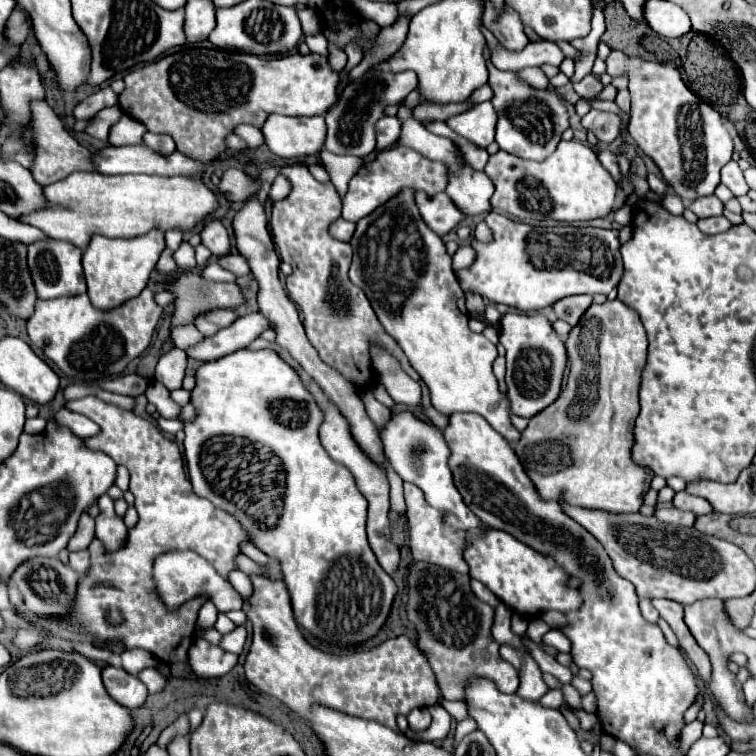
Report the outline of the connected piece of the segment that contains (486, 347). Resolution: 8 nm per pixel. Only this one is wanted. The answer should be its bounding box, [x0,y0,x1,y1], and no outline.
[350,188,520,444]

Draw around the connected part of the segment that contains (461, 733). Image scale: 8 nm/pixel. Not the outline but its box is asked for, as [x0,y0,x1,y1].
[454,717,477,749]

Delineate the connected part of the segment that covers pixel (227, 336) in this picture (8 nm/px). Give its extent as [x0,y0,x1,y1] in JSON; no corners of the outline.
[186,312,270,362]

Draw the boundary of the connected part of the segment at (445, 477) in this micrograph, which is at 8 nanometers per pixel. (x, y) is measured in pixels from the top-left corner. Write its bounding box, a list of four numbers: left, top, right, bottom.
[382,410,480,532]

